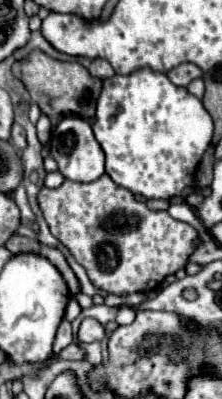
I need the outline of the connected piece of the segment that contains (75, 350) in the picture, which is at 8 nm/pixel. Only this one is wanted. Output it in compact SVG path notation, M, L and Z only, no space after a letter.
M71 343L59 355L55 355L51 361L57 361L57 359L87 359L87 353L77 343Z

